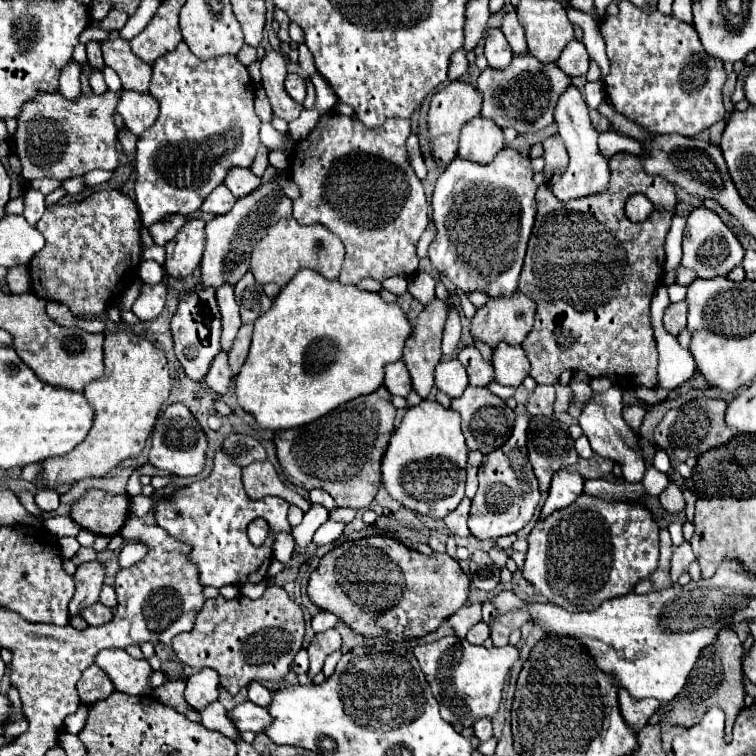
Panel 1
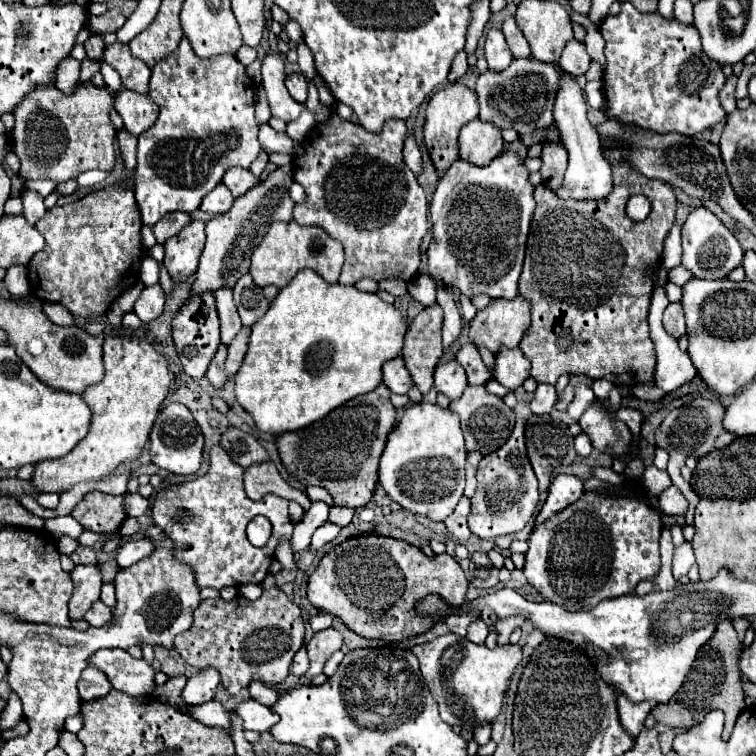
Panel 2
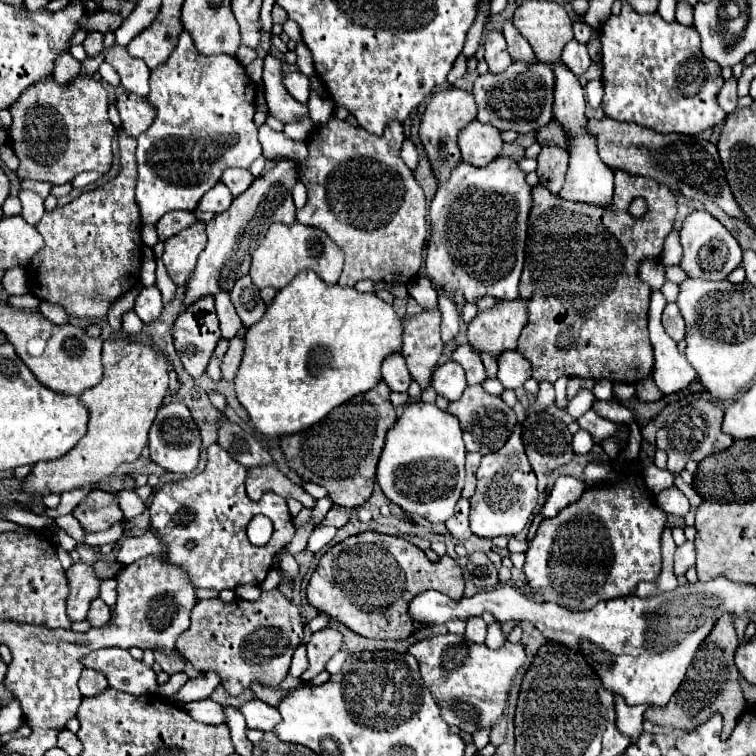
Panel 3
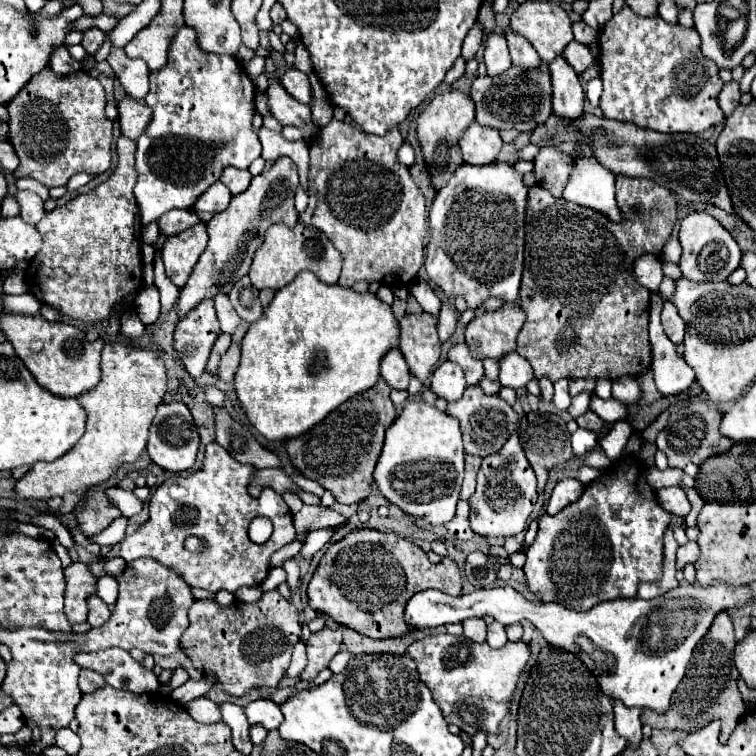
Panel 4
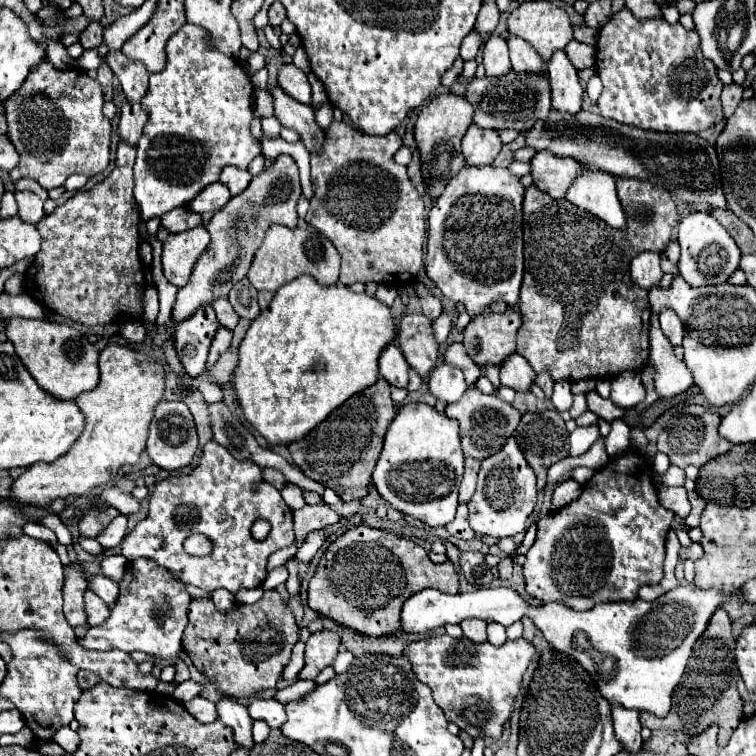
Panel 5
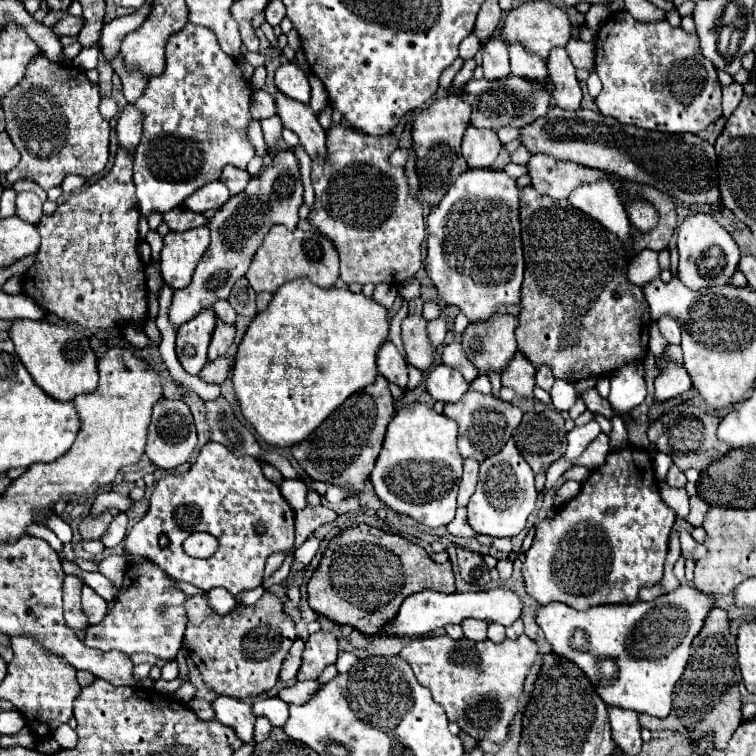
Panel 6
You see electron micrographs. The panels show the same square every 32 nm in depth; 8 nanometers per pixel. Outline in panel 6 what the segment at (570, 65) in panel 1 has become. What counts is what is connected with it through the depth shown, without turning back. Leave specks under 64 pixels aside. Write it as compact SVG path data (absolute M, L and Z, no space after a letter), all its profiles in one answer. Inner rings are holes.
M570 40L566 44L566 52L572 60L572 64L576 68L582 68L582 70L592 70L594 68L594 44L592 42L582 42L582 40Z

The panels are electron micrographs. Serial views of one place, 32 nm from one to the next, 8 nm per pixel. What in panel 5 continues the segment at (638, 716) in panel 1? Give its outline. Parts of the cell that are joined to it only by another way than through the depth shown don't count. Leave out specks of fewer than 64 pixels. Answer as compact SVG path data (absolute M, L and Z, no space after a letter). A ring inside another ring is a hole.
M618 704L612 706L612 724L614 724L614 736L620 740L622 748L630 754L638 754L642 748L642 736L640 736L640 722L638 712L620 708Z

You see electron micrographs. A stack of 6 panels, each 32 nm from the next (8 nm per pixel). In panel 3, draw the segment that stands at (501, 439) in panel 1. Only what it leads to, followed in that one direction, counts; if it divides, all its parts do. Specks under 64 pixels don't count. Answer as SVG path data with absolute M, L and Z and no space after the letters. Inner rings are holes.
M468 386L460 400L448 404L448 412L460 420L466 450L478 452L482 456L490 452L498 452L504 446L504 442L508 440L508 436L514 432L514 426L518 422L514 410L500 396L486 394L482 386Z

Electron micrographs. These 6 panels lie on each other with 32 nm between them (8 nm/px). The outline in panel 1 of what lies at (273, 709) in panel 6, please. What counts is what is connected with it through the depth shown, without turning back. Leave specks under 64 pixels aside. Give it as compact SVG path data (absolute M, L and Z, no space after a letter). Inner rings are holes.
M250 700L238 704L232 712L228 712L230 720L236 724L236 728L240 732L246 732L246 730L252 730L252 732L264 732L274 720L268 712L268 708L264 706L258 706Z

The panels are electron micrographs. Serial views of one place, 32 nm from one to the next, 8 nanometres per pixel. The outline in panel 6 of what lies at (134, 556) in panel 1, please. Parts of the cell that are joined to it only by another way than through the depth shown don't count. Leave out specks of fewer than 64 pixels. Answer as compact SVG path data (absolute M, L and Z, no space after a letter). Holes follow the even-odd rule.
M208 442L206 446L202 446L196 456L196 462L190 466L188 472L166 474L156 482L156 488L150 498L150 510L138 524L134 524L134 528L128 532L128 536L124 540L126 550L154 562L168 576L190 582L190 584L198 586L200 590L220 586L220 588L226 588L232 596L238 596L246 590L260 586L266 558L276 552L286 552L292 546L294 546L294 510L280 494L280 488L262 474L262 468L256 458L252 458L252 456L238 458L226 446L222 446L218 442ZM258 526L264 526L264 532L258 532ZM162 532L166 532L170 538L168 548L158 546L158 536ZM194 532L210 532L218 538L220 544L218 544L218 550L214 556L190 558L182 550L182 542Z

